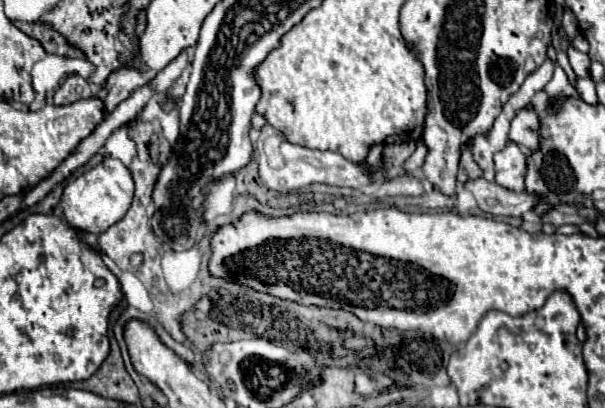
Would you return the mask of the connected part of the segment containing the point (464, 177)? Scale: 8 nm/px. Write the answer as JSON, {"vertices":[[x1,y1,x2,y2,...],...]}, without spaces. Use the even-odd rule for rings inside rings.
{"vertices":[[465,146,463,152,461,152,457,182,459,182,459,184,467,184,467,182,471,182,471,180,475,180,475,178,481,178,481,176,483,176,483,170,479,170,479,166,473,162,471,150,469,150,469,146]]}

